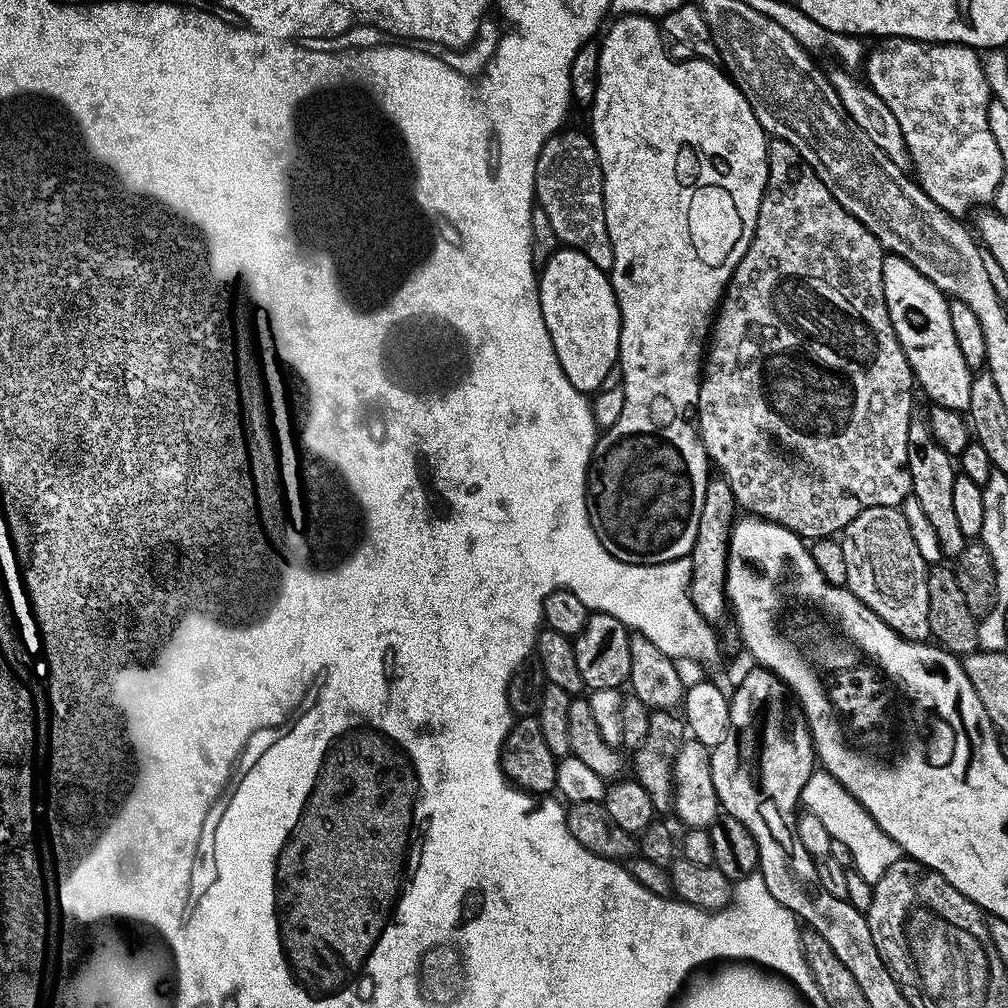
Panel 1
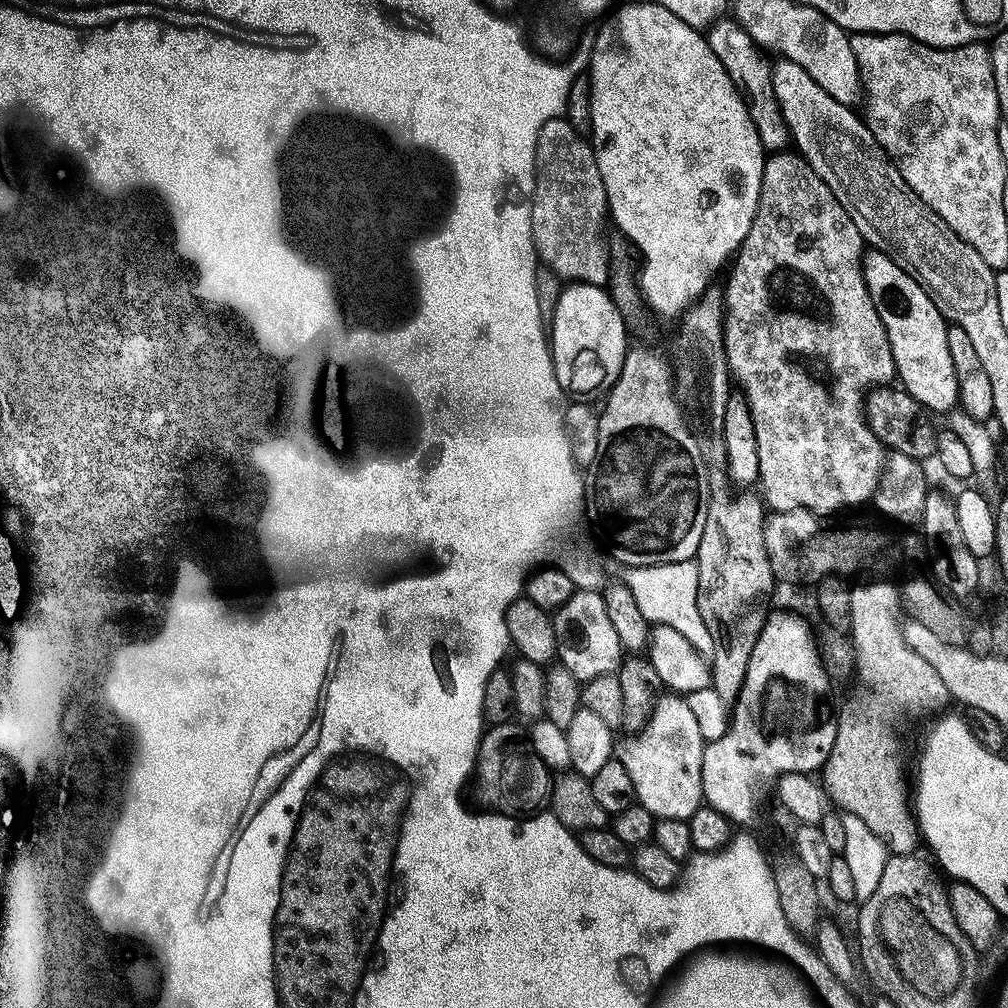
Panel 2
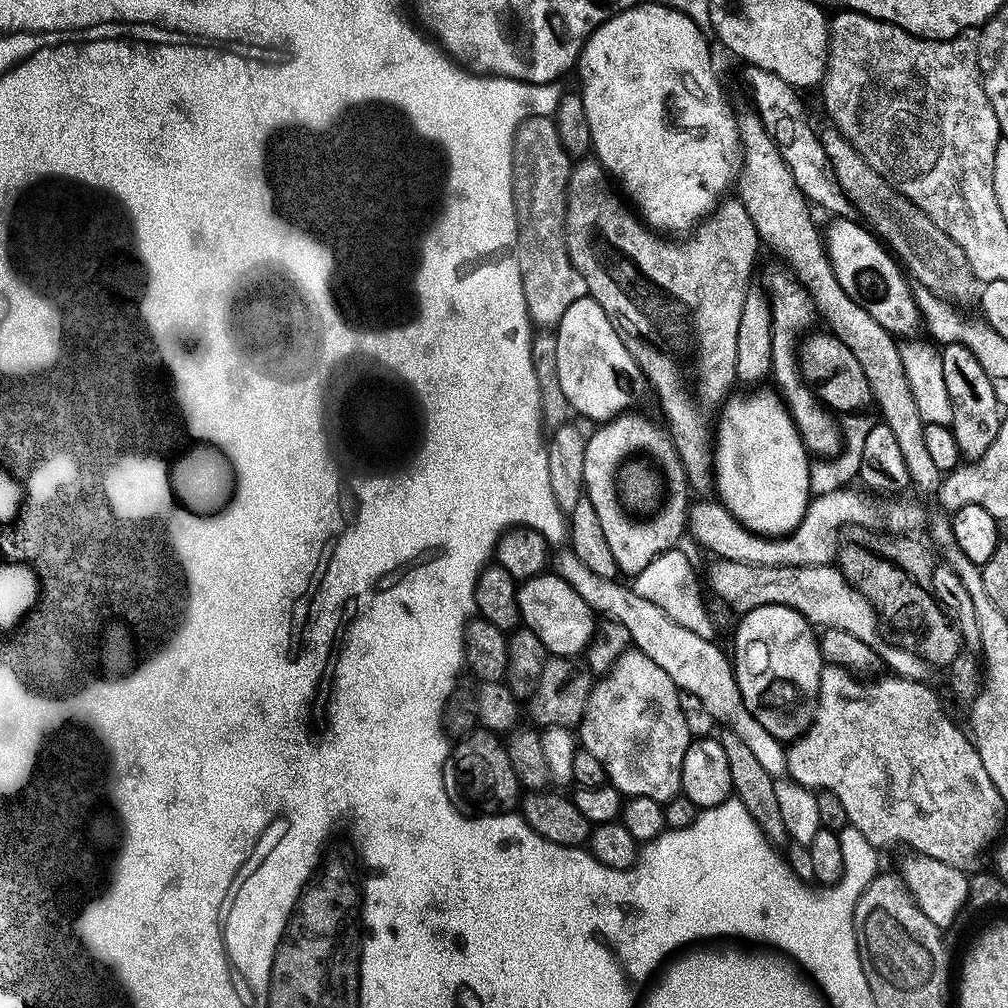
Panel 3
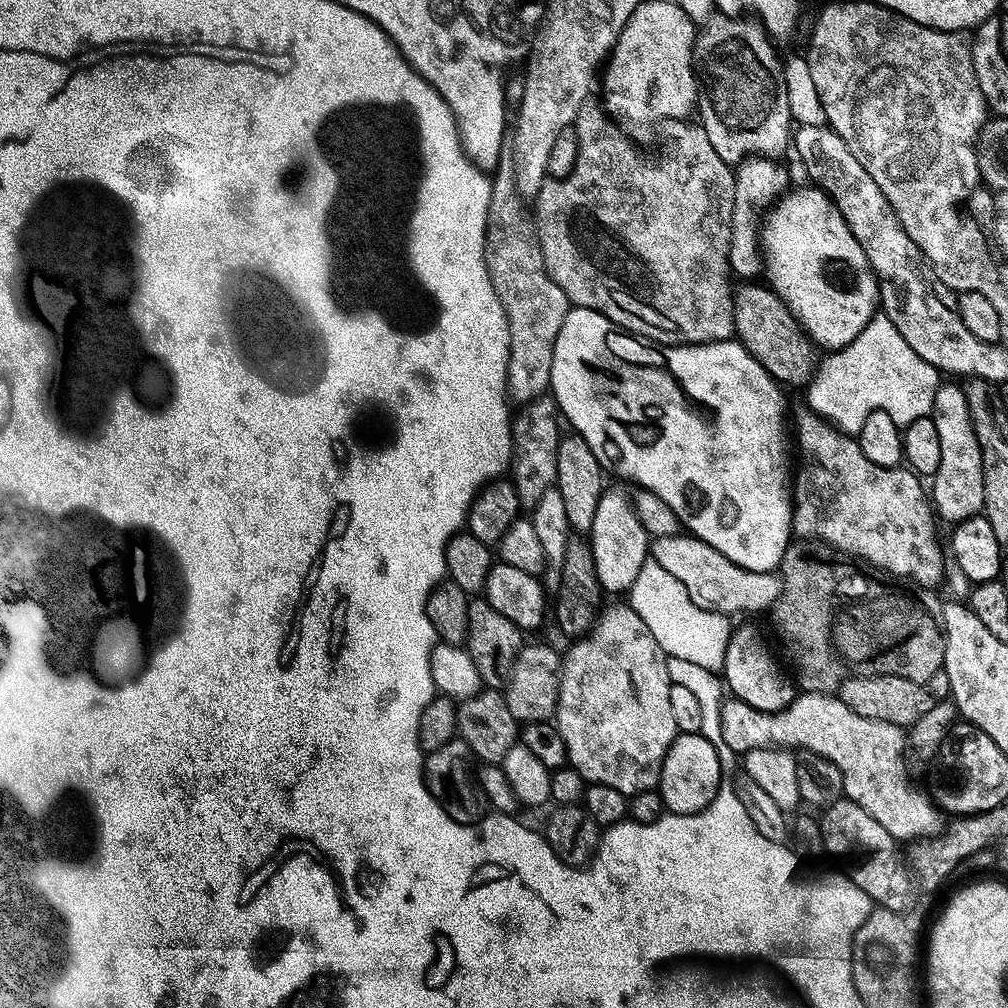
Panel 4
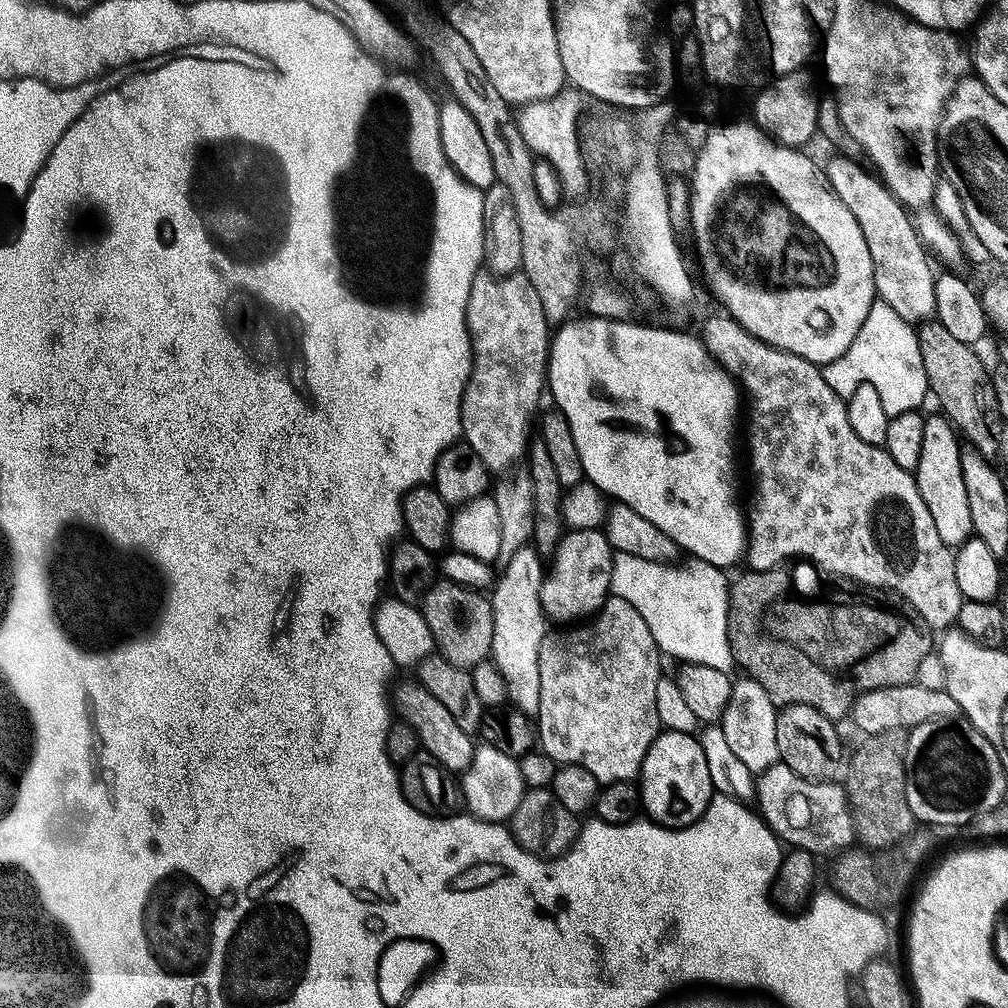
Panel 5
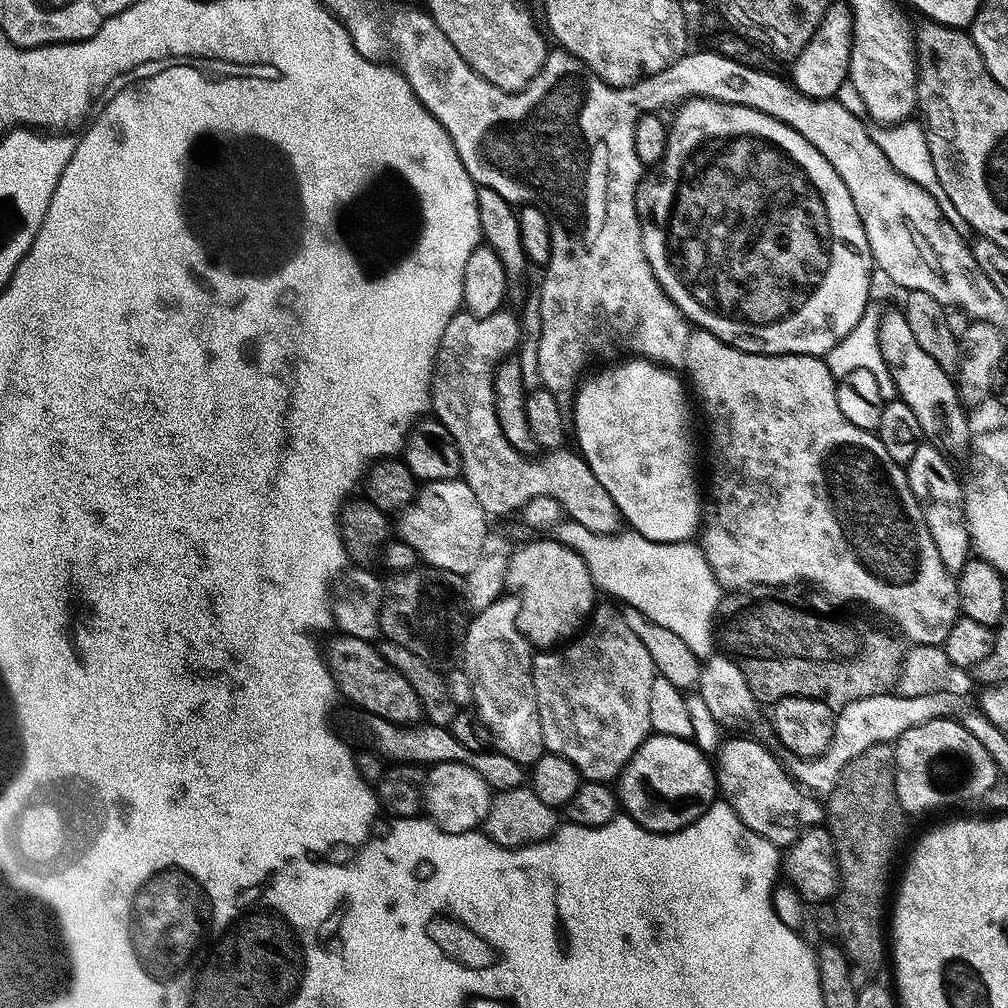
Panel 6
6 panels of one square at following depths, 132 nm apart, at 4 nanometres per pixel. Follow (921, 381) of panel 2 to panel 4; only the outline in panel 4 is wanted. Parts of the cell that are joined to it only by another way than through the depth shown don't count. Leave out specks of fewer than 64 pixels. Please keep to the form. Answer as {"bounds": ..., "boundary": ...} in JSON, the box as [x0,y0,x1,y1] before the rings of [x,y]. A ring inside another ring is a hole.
{"bounds":[760,187,880,350],"boundary":[[[815,187],[789,190],[768,209],[760,229],[762,268],[768,272],[767,287],[785,304],[799,329],[812,344],[824,350],[844,348],[878,312],[880,291],[870,262],[858,246],[850,226],[842,218],[828,193]]]}

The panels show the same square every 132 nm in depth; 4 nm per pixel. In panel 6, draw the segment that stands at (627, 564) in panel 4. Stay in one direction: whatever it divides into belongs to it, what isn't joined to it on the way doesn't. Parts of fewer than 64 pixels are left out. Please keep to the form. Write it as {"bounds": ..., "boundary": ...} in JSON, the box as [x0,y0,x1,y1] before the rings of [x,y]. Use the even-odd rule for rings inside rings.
{"bounds":[507,538,598,650],"boundary":[[[555,538],[532,540],[513,551],[507,587],[520,601],[520,631],[529,644],[540,650],[548,650],[567,641],[577,631],[575,628],[589,619],[598,600],[598,589],[592,582],[586,562]]]}

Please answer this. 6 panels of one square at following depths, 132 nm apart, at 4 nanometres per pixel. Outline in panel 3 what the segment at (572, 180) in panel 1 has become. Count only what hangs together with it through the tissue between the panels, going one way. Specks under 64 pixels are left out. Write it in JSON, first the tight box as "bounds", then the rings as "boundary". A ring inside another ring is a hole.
{"bounds":[512,116,588,326],"boundary":[[[532,116],[520,124],[516,132],[516,149],[512,155],[512,193],[516,195],[516,242],[515,251],[520,261],[522,294],[526,298],[528,318],[536,326],[555,326],[562,314],[588,295],[586,280],[570,262],[564,245],[564,197],[568,195],[568,179],[574,160],[568,156],[559,141],[555,119],[552,116]]]}

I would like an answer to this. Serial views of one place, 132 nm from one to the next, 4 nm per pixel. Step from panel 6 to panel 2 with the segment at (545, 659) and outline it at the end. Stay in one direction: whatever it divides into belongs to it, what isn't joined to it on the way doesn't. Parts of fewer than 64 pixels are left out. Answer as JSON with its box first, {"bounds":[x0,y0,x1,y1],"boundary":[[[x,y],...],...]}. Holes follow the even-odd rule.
{"bounds":[614,694,706,821],"boundary":[[[680,694],[664,695],[668,696],[660,696],[655,701],[651,716],[636,732],[637,736],[615,741],[614,756],[622,762],[622,766],[626,766],[630,780],[634,782],[636,800],[643,808],[650,810],[650,814],[657,818],[687,821],[704,802],[702,762],[706,741],[702,738],[700,727],[686,722],[687,699]],[[656,727],[665,727],[660,737],[656,737]]]}

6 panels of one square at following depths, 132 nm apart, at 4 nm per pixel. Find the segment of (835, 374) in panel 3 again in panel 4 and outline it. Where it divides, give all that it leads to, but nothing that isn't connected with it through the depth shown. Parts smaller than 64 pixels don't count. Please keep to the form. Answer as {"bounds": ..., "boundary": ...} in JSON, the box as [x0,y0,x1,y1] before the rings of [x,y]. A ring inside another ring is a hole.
{"bounds":[733,282,820,387],"boundary":[[[744,282],[733,291],[733,333],[744,349],[755,358],[777,383],[805,387],[815,375],[820,356],[815,345],[803,336],[799,324],[772,289],[758,282]]]}

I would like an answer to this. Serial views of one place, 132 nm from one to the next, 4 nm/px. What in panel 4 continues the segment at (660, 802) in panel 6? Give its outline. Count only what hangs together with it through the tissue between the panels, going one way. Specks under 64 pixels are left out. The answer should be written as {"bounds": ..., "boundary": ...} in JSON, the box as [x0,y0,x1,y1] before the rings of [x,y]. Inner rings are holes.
{"bounds":[658,732,720,816],"boundary":[[[681,732],[677,735],[662,762],[658,785],[664,807],[671,815],[689,816],[700,812],[720,791],[720,756],[716,753],[716,747],[713,741],[699,732]]]}

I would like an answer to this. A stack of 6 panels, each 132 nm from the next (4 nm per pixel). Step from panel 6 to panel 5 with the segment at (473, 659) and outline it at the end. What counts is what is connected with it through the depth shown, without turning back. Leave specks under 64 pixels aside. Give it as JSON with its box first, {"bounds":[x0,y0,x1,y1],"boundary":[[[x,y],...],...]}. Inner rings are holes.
{"bounds":[490,546,546,717],"boundary":[[[532,546],[517,550],[508,564],[503,565],[502,573],[490,592],[492,602],[492,651],[491,663],[502,674],[508,688],[507,699],[511,707],[523,712],[525,716],[535,717],[540,701],[538,682],[538,650],[546,631],[544,607],[540,601],[540,591],[546,571],[541,553]]]}

